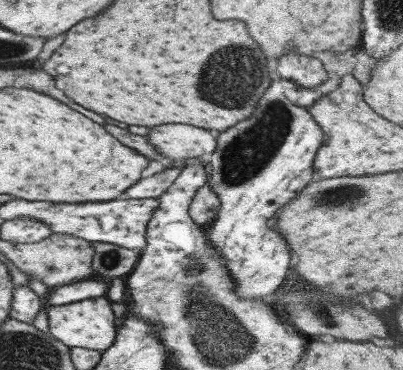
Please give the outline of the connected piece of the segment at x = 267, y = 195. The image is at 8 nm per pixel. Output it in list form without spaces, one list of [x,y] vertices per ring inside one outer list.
[[[275,80],[262,93],[256,110],[246,120],[219,132],[215,138],[215,149],[207,158],[210,176],[208,185],[218,197],[219,207],[214,220],[205,227],[205,235],[235,284],[233,291],[244,300],[262,300],[284,280],[290,264],[288,246],[280,236],[276,236],[274,230],[270,230],[270,226],[274,226],[276,210],[294,198],[296,192],[300,192],[310,182],[310,178],[314,178],[312,158],[315,157],[320,142],[324,142],[320,127],[307,111],[322,96],[322,92],[317,92],[316,86],[304,88],[291,80]]]

